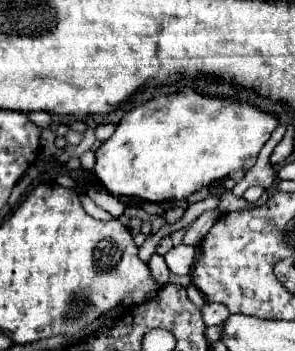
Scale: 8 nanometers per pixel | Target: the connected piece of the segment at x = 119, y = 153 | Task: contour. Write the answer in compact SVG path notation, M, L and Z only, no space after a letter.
M186 88L170 96L152 98L124 114L112 138L96 150L96 166L92 172L112 196L132 196L146 202L186 200L198 188L226 178L232 170L250 170L276 126L278 120L272 114L260 112L250 104L218 100Z

